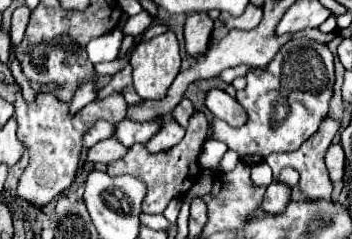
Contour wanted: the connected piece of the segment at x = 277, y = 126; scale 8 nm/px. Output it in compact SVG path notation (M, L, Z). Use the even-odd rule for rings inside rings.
M296 39L282 47L282 51L270 61L266 69L254 69L248 77L246 89L242 89L242 107L246 111L246 125L242 127L230 127L224 125L224 121L212 121L212 137L218 141L224 141L230 149L238 151L242 157L242 163L256 165L264 161L270 153L286 153L298 149L306 139L310 139L316 131L320 121L328 115L328 101L332 97L332 85L334 85L334 55L330 49L322 43L314 43L310 39Z

